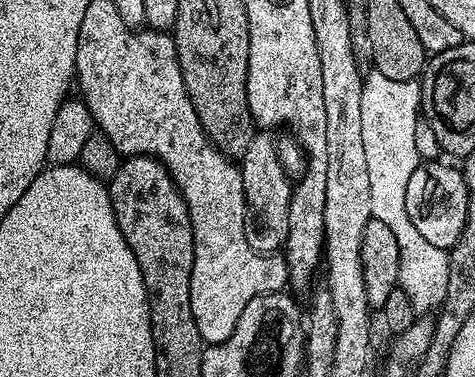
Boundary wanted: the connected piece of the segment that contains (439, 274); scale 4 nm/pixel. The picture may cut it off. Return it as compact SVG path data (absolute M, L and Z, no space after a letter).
M365 136L365 163L369 166L369 202L374 219L385 222L389 230L397 238L397 250L401 250L401 270L399 271L399 288L413 302L416 314L431 314L443 303L449 290L448 249L432 246L421 235L417 226L413 226L409 218L409 210L405 208L405 190L409 190L409 178L413 178L413 170L421 163L419 155L413 154L411 146L395 148L395 150L379 150L371 148L373 138Z

